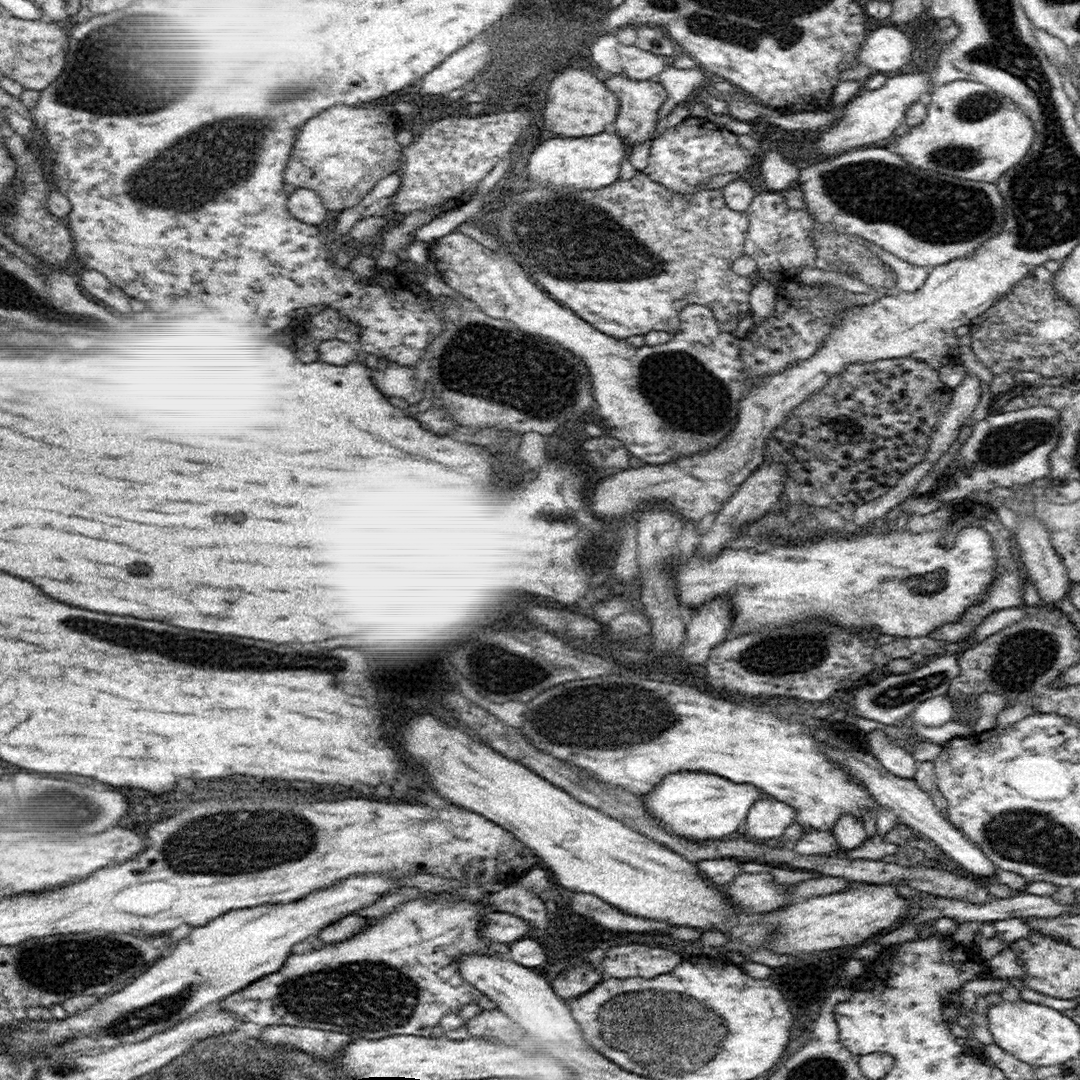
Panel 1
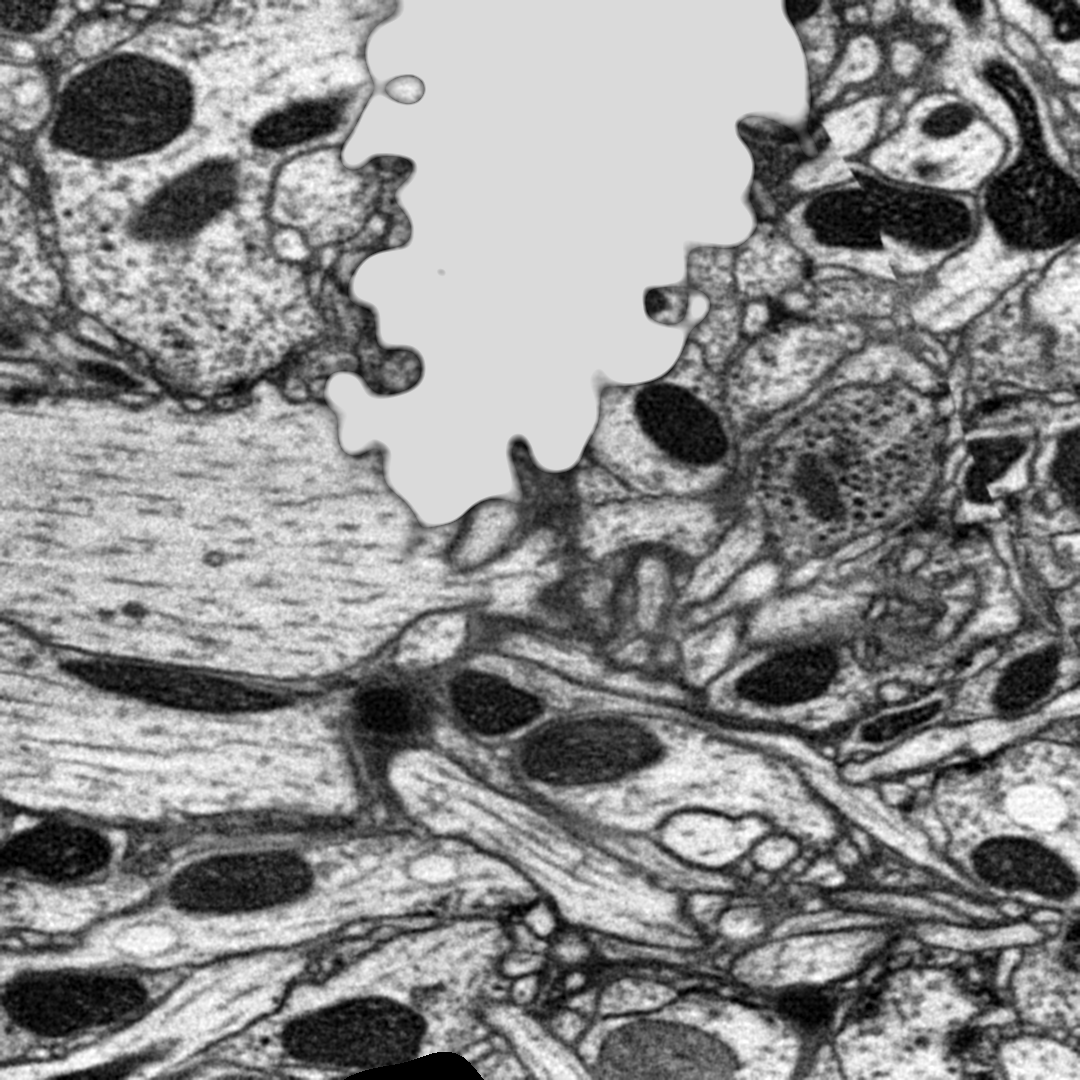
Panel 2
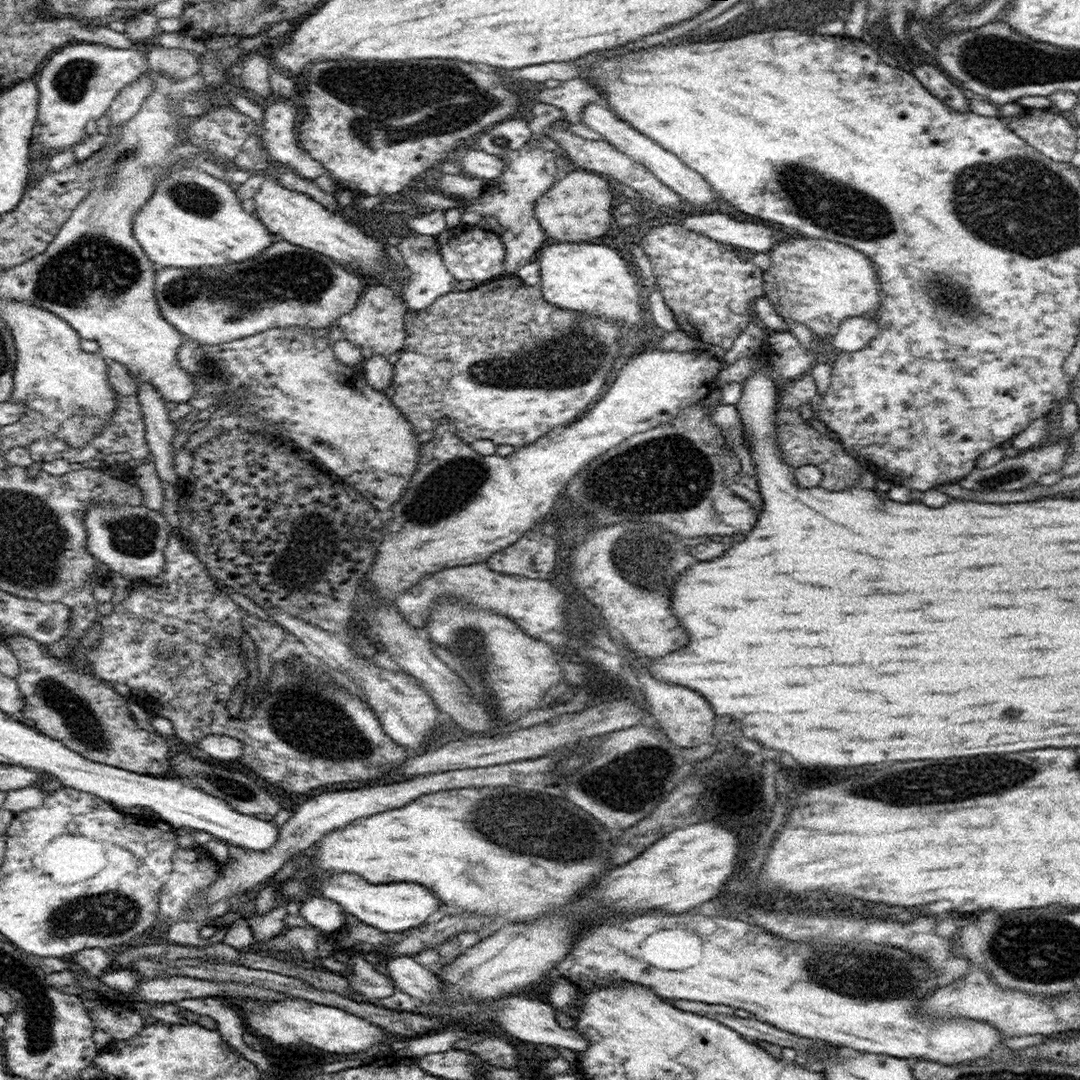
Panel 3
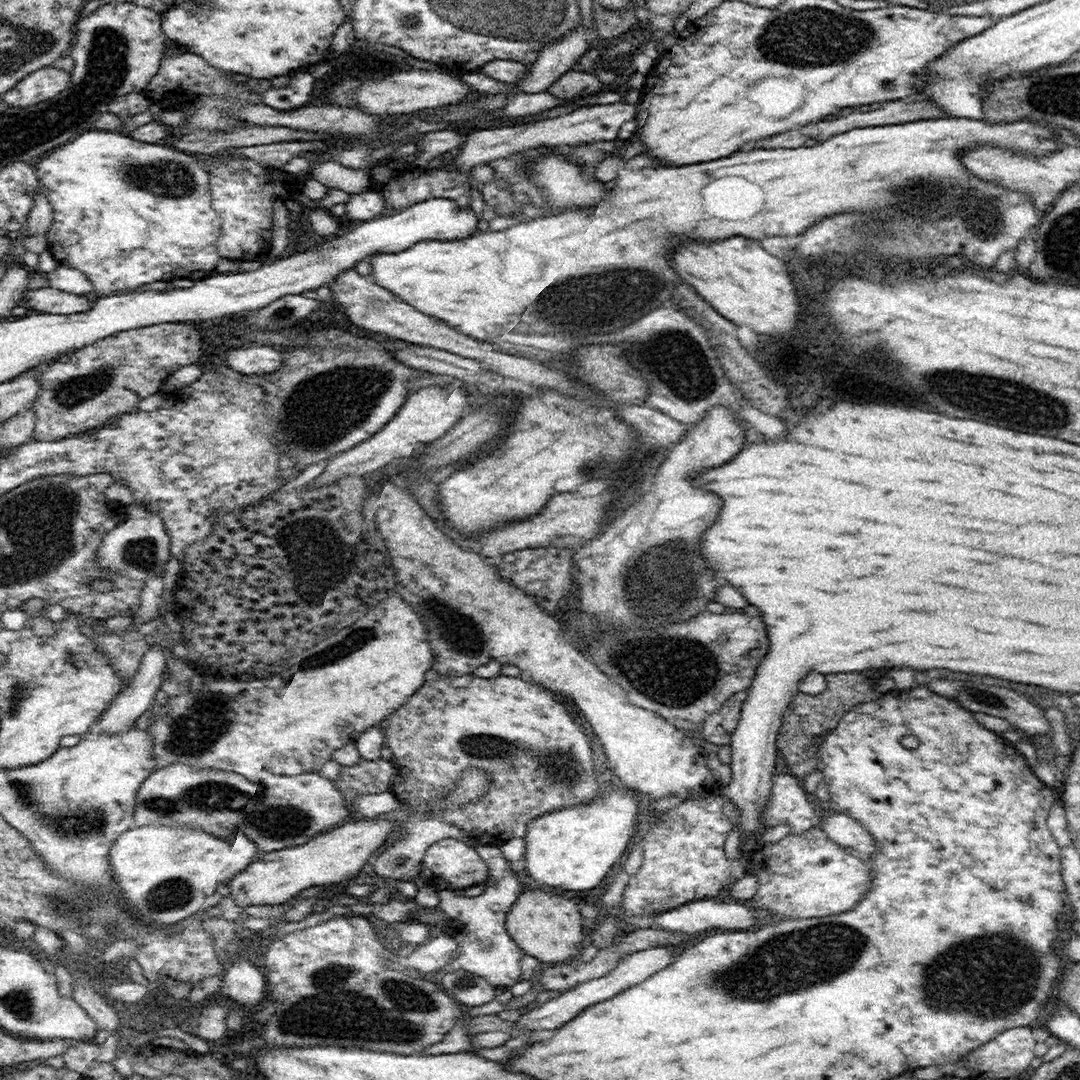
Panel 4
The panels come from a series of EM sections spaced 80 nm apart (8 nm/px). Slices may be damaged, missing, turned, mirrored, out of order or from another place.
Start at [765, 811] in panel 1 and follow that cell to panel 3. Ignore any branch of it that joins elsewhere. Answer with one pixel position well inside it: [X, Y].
[326, 915]

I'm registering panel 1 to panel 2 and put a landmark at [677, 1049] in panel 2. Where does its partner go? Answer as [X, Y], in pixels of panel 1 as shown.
[676, 1016]

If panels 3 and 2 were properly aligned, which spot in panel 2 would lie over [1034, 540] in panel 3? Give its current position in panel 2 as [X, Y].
[93, 442]

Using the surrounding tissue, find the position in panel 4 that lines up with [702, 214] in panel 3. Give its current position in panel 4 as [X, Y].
[673, 932]

